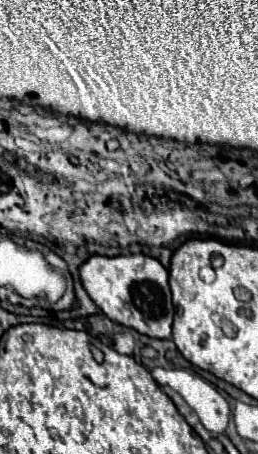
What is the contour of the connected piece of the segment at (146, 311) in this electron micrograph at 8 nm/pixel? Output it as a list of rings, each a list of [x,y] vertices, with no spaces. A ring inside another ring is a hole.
[[[138,254],[136,258],[92,256],[80,266],[80,278],[88,296],[112,322],[156,340],[172,338],[174,304],[168,286],[168,270],[158,260],[144,254]],[[146,296],[152,296],[152,302],[146,302]]]

